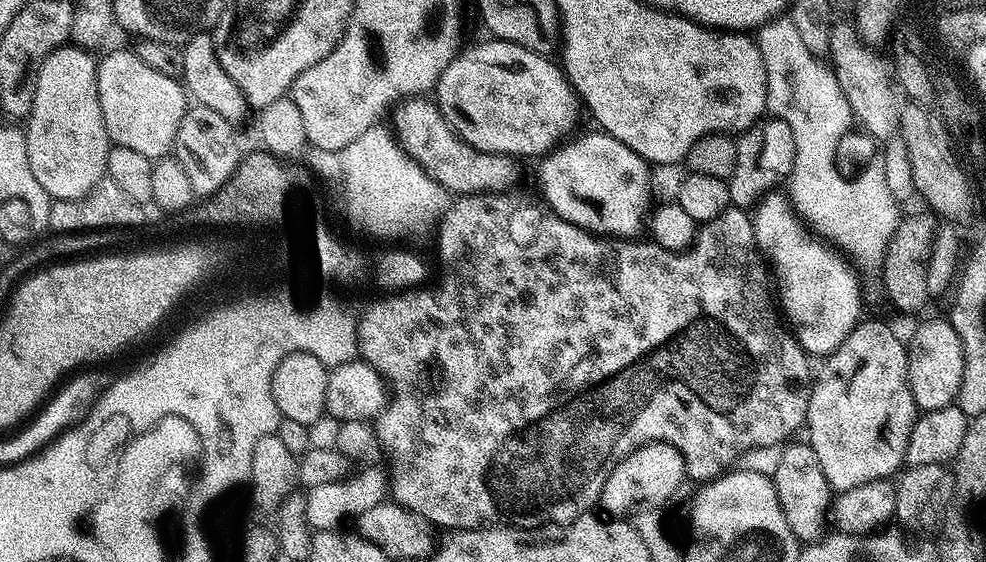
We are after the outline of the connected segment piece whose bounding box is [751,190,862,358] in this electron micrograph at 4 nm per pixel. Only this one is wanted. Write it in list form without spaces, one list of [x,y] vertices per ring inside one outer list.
[[[772,190],[761,197],[751,213],[756,247],[774,269],[775,283],[776,280],[780,283],[778,304],[792,335],[809,357],[827,358],[861,319],[860,284],[852,273],[853,265],[839,251],[836,253],[831,243],[823,244],[820,241],[823,239],[810,230],[791,199],[778,191]]]

